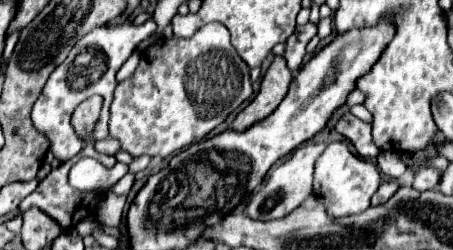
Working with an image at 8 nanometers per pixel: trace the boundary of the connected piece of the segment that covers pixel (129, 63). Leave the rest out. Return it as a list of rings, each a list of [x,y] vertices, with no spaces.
[[[134,52],[134,54],[132,54],[132,56],[130,56],[130,58],[128,58],[128,60],[122,64],[122,68],[120,68],[120,70],[118,70],[118,74],[116,74],[116,80],[118,80],[118,82],[126,80],[126,78],[128,78],[128,76],[130,76],[130,74],[136,70],[138,56],[140,56],[140,54],[138,54],[138,52]]]

